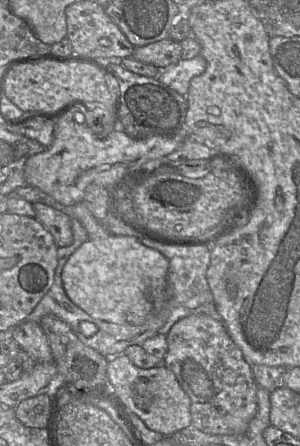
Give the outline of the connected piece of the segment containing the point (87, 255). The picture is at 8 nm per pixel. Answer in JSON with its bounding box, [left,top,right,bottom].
[62,235,168,325]

